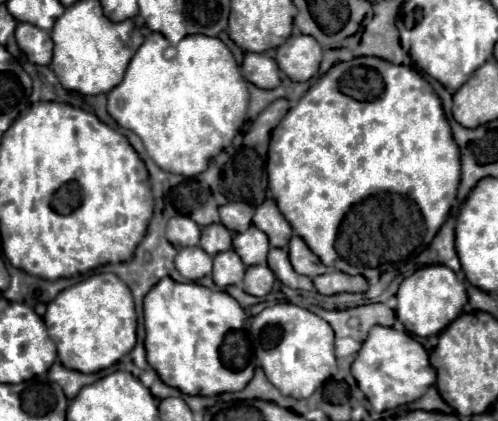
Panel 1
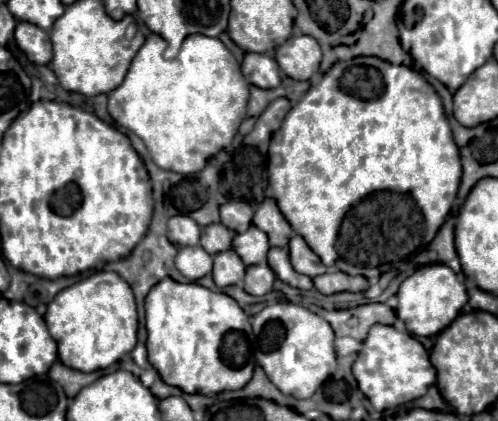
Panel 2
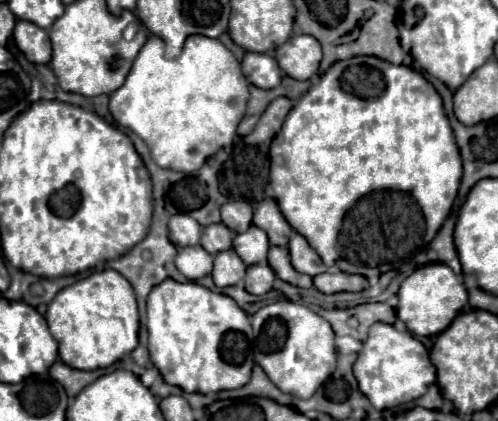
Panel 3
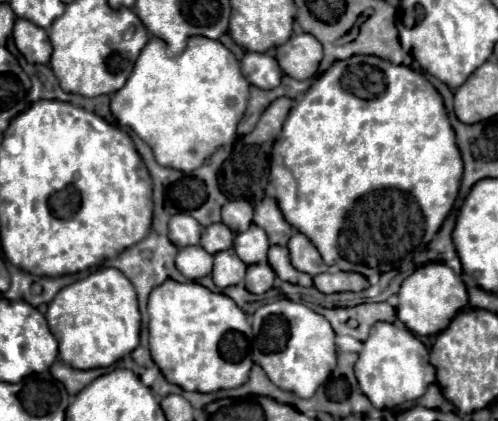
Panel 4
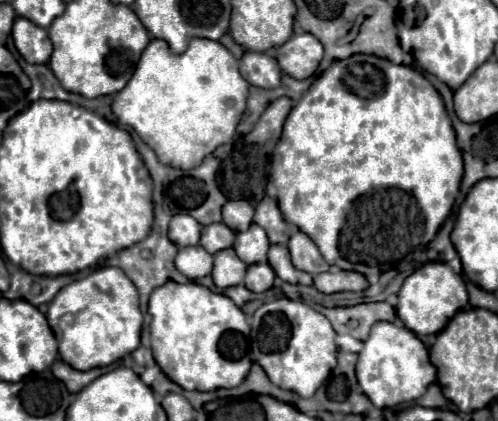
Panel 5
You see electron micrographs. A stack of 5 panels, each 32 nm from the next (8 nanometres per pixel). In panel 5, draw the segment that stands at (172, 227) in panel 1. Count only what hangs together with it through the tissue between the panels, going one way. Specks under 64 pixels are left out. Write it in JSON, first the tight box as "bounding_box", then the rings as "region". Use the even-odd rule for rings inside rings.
{"bounding_box":[168,214,202,246],"region":[[[176,214],[170,220],[170,230],[168,230],[168,238],[178,246],[194,246],[200,240],[200,232],[202,226],[190,216],[190,214]]]}

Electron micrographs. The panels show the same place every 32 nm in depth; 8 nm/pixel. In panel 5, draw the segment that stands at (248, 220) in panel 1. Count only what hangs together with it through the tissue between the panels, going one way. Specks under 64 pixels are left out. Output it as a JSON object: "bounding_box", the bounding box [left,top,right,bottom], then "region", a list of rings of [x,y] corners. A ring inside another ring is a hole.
{"bounding_box":[222,200,254,232],"region":[[[228,200],[222,208],[222,216],[228,228],[232,228],[234,232],[244,232],[252,224],[254,206],[248,200]]]}

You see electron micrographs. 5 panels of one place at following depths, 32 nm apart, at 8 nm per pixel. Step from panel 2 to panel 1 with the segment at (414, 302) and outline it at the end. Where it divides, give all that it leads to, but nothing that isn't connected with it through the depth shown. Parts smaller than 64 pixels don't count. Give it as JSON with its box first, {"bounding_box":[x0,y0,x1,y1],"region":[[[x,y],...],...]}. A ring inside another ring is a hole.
{"bounding_box":[396,264,468,336],"region":[[[442,264],[418,268],[412,276],[408,276],[400,284],[396,298],[398,298],[396,316],[406,326],[406,332],[414,336],[432,336],[442,332],[462,312],[464,304],[468,302],[462,278]]]}

